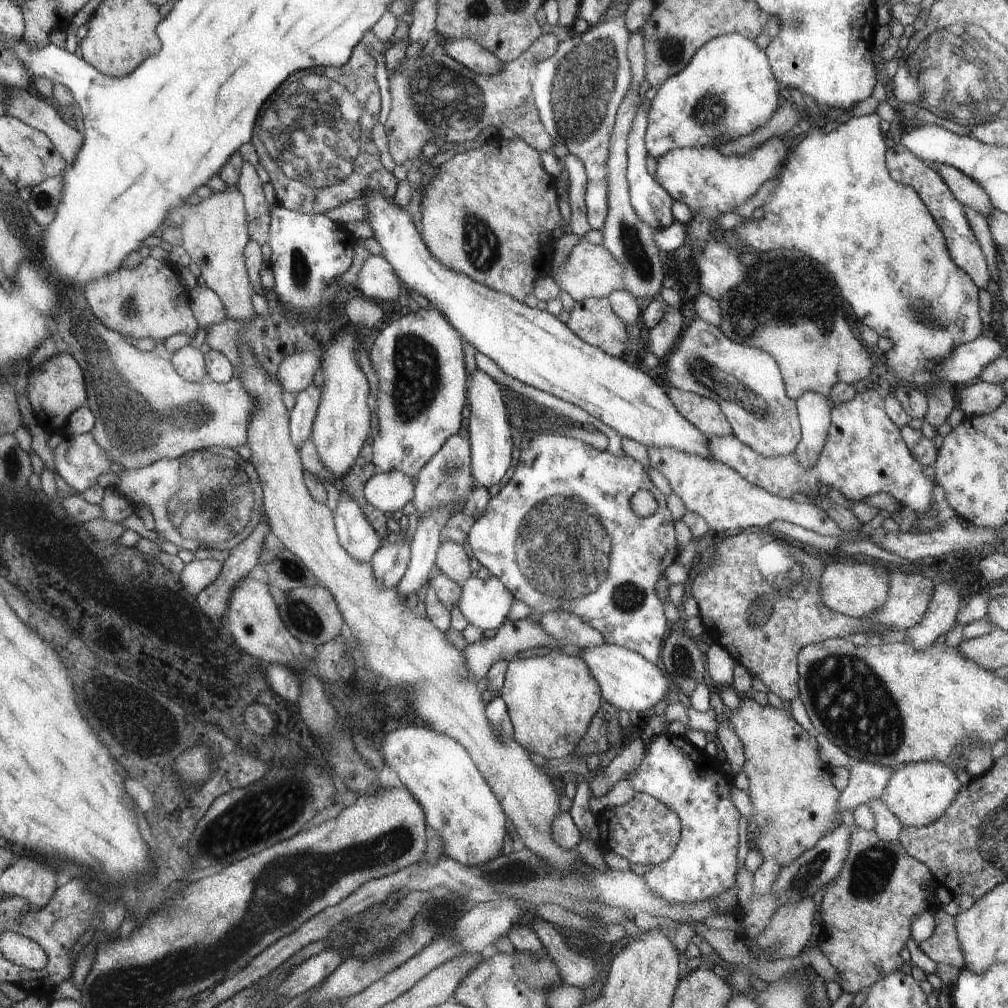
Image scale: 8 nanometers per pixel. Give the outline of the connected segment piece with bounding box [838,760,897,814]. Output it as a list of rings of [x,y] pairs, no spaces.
[[[858,760],[849,770],[849,782],[838,798],[838,814],[855,810],[872,798],[880,798],[897,768]]]

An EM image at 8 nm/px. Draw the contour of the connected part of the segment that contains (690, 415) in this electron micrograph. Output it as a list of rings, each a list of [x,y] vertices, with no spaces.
[[[670,387],[669,397],[673,399],[674,406],[681,414],[704,434],[720,437],[733,434],[732,423],[714,399],[678,390],[676,387]]]

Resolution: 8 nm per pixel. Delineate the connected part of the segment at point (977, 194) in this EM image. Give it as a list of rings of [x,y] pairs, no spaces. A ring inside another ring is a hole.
[[[932,162],[930,164],[934,167],[941,178],[945,179],[946,186],[954,193],[954,198],[958,199],[965,207],[970,206],[974,208],[978,214],[982,214],[984,218],[992,214],[992,202],[988,198],[988,192],[974,180],[968,178],[961,170],[948,166],[948,164],[940,164],[940,162]]]

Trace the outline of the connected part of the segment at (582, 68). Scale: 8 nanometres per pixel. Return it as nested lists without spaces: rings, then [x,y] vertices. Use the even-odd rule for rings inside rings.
[[[625,14],[610,22],[604,19],[592,25],[583,33],[572,33],[558,44],[557,52],[548,60],[538,64],[538,78],[534,75],[534,98],[537,99],[538,110],[541,111],[542,124],[554,142],[564,145],[570,154],[578,156],[584,162],[584,170],[588,177],[585,203],[588,222],[592,229],[606,227],[609,212],[608,168],[610,137],[617,122],[617,113],[621,102],[626,97],[633,82],[632,63],[628,55],[631,32],[626,28]]]

